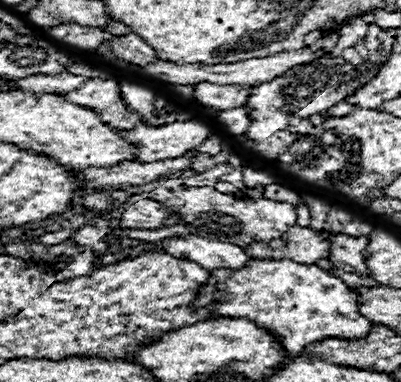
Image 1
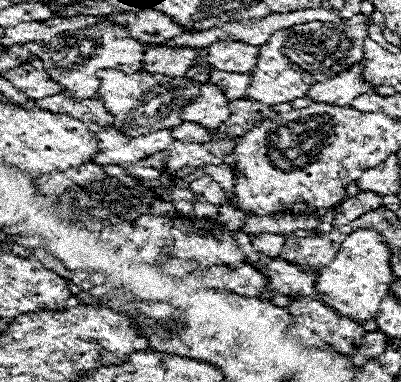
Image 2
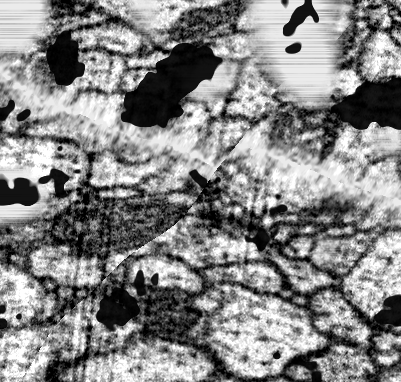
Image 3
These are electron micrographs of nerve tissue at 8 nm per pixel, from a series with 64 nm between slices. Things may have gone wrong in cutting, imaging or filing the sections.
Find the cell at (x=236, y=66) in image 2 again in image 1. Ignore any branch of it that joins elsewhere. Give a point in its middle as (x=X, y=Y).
(x=220, y=98)

